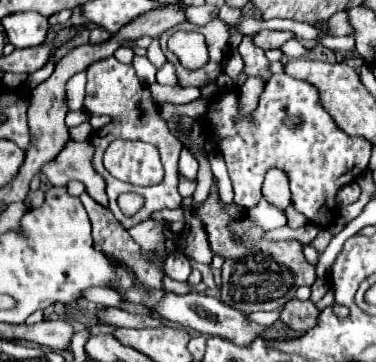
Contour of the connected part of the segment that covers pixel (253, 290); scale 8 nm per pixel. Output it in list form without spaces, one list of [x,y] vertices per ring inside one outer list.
[[[213,183],[211,193],[205,203],[197,207],[197,215],[205,223],[205,231],[209,235],[209,243],[213,253],[223,255],[223,293],[221,301],[233,309],[239,309],[243,313],[253,313],[253,311],[273,311],[273,309],[283,309],[289,299],[295,297],[297,287],[301,285],[313,285],[317,275],[315,267],[307,263],[303,257],[303,247],[299,241],[289,239],[289,241],[265,241],[261,229],[251,229],[239,243],[233,239],[233,233],[229,231],[227,223],[231,217],[223,211],[223,203],[219,201],[217,187]]]

